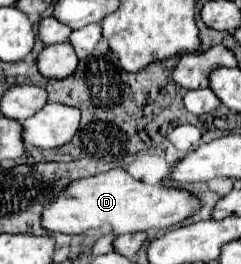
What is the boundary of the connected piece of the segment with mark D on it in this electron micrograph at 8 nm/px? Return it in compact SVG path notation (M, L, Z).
M112 169L94 177L84 177L72 181L60 193L56 193L50 203L44 207L40 223L46 231L80 235L90 229L110 227L114 235L150 231L150 229L168 229L180 221L192 217L200 207L200 201L188 191L168 187L164 183L146 185L130 177L124 169Z

